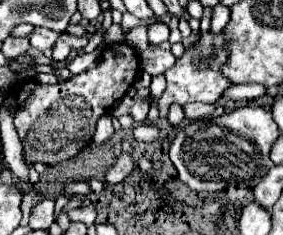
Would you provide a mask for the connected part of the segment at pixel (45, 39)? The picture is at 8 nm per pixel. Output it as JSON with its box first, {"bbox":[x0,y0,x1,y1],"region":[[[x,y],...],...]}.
{"bbox":[29,28,63,52],"region":[[[35,28],[35,32],[29,34],[29,40],[31,40],[31,46],[35,50],[43,52],[43,50],[51,50],[61,34],[63,32],[55,32],[55,30],[47,30],[47,28]]]}

